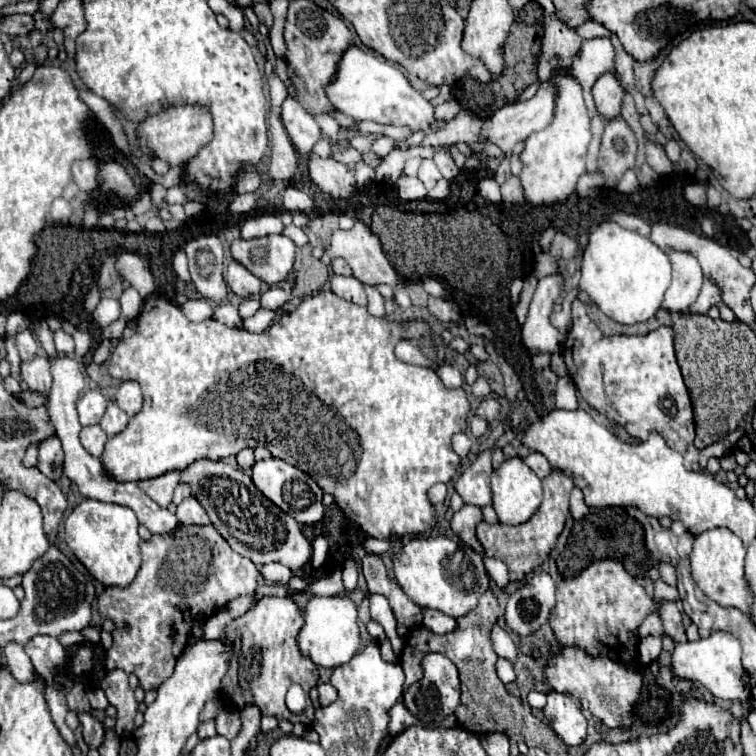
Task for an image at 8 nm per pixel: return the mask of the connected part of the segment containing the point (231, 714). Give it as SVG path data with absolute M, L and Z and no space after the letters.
M221 710L215 718L215 724L217 724L217 734L225 736L227 740L233 740L241 730L239 712L237 710Z

